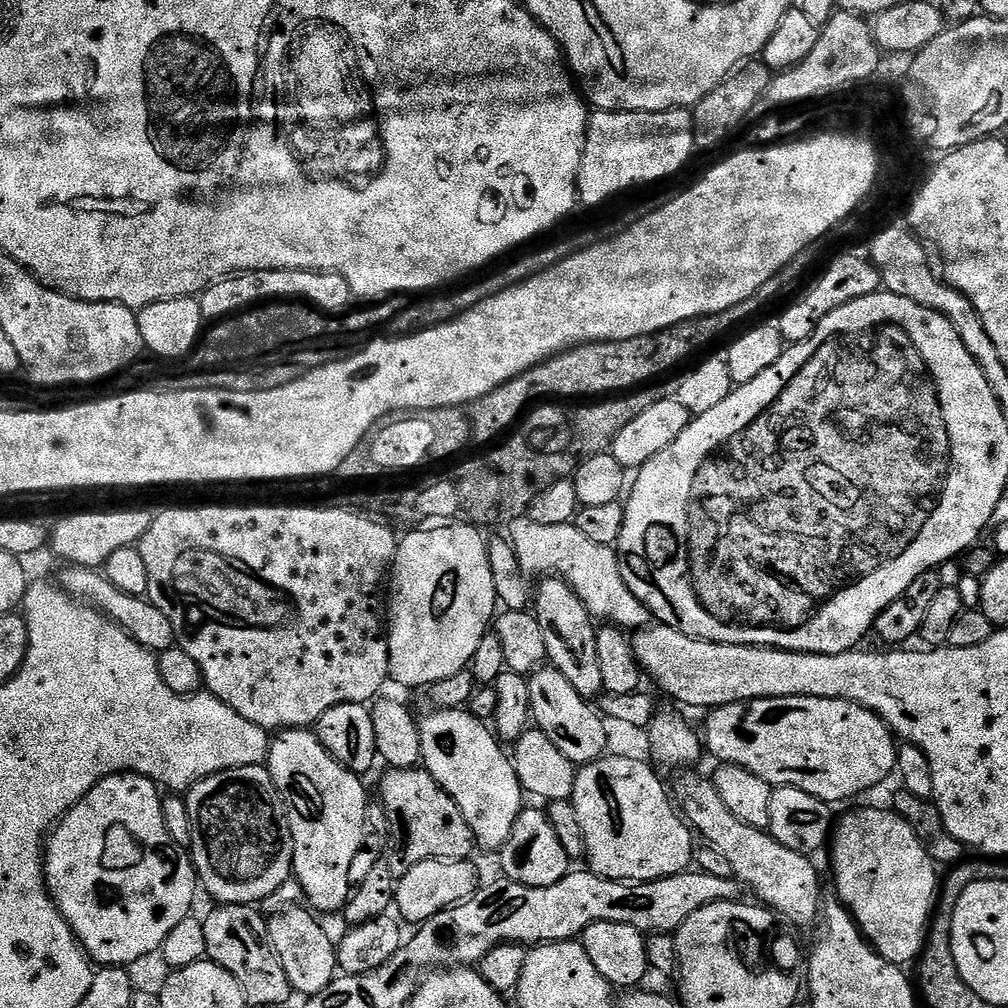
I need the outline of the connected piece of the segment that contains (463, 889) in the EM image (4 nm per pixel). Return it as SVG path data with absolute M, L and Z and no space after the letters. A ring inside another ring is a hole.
M471 859L427 860L418 862L418 866L410 866L406 874L396 880L394 908L399 919L405 925L419 926L442 914L447 908L453 908L456 904L469 900L482 886L480 872L472 863Z

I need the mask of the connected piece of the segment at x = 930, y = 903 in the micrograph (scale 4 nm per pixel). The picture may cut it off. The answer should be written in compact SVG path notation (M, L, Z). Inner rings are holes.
M864 808L861 812L852 812L849 816L839 817L830 836L832 848L832 876L836 879L836 892L841 904L851 912L864 934L865 940L876 949L883 960L889 960L897 966L919 957L926 939L926 929L938 900L937 865L928 857L928 851L918 842L914 830L895 811L883 812L880 808Z

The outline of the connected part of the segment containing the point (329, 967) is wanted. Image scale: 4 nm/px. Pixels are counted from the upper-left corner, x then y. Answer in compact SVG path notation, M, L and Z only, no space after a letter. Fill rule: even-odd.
M289 906L273 911L267 917L267 922L272 948L276 951L278 962L282 962L282 970L286 970L286 978L290 978L293 993L300 995L301 992L301 997L307 998L326 990L326 986L336 979L338 969L336 946L326 938L319 919L307 907L302 907Z

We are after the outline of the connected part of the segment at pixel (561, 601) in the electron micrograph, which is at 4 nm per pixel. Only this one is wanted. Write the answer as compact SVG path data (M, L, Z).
M544 578L539 584L540 589L534 592L534 615L546 637L547 663L556 668L558 674L563 674L566 682L570 682L570 686L574 686L574 690L578 690L585 700L595 701L604 692L604 683L602 669L598 667L598 628L594 618L586 606L582 606L578 594L574 594L572 587L564 581Z

